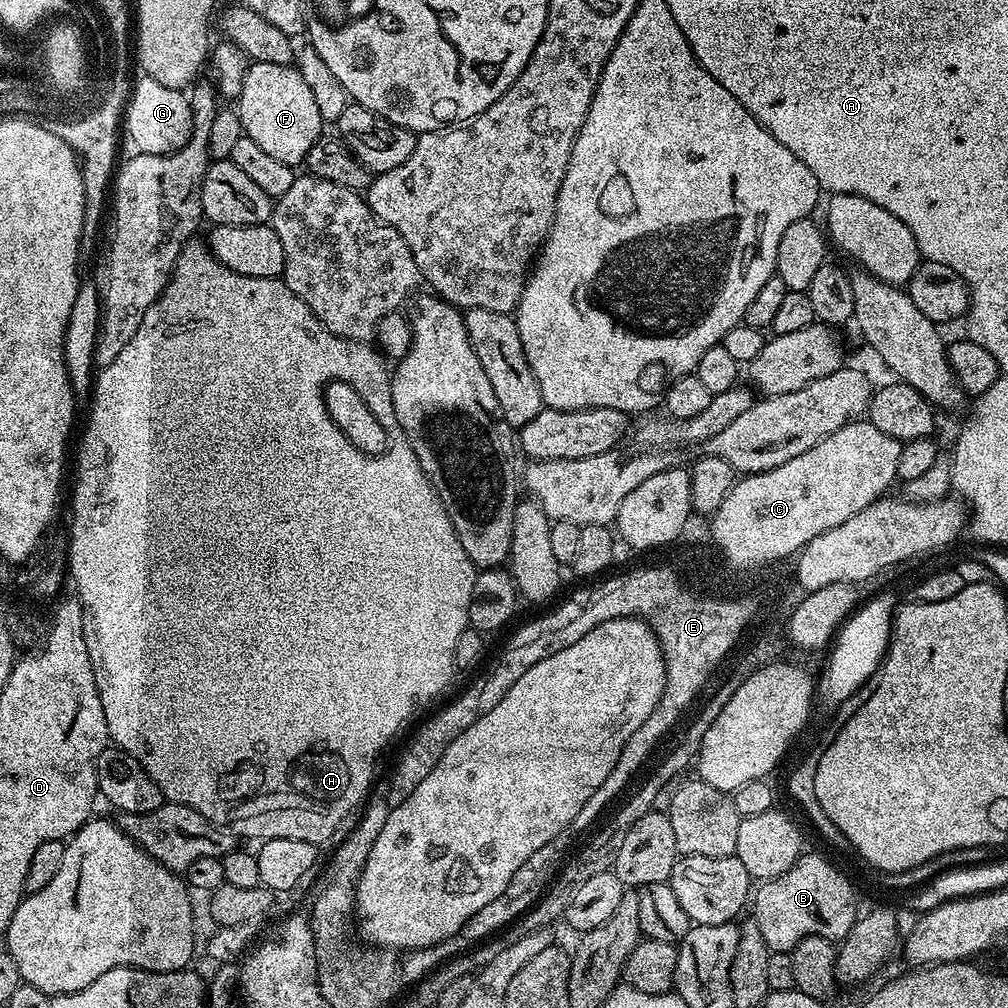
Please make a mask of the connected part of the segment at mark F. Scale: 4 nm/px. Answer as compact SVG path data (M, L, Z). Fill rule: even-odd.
M249 63L248 73L242 82L242 94L238 98L238 111L244 135L258 142L258 146L262 146L266 154L278 158L278 162L286 162L293 166L303 165L306 154L310 154L310 146L314 146L314 142L321 139L320 127L325 127L326 124L318 114L318 106L314 103L306 81L302 79L299 67L292 64Z

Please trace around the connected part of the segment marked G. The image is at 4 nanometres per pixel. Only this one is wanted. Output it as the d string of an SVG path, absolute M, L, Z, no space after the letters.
M146 75L133 83L126 107L122 113L122 128L128 131L128 140L137 153L145 156L168 156L177 152L192 133L192 107L188 105L188 96L181 89L162 86L154 78Z

